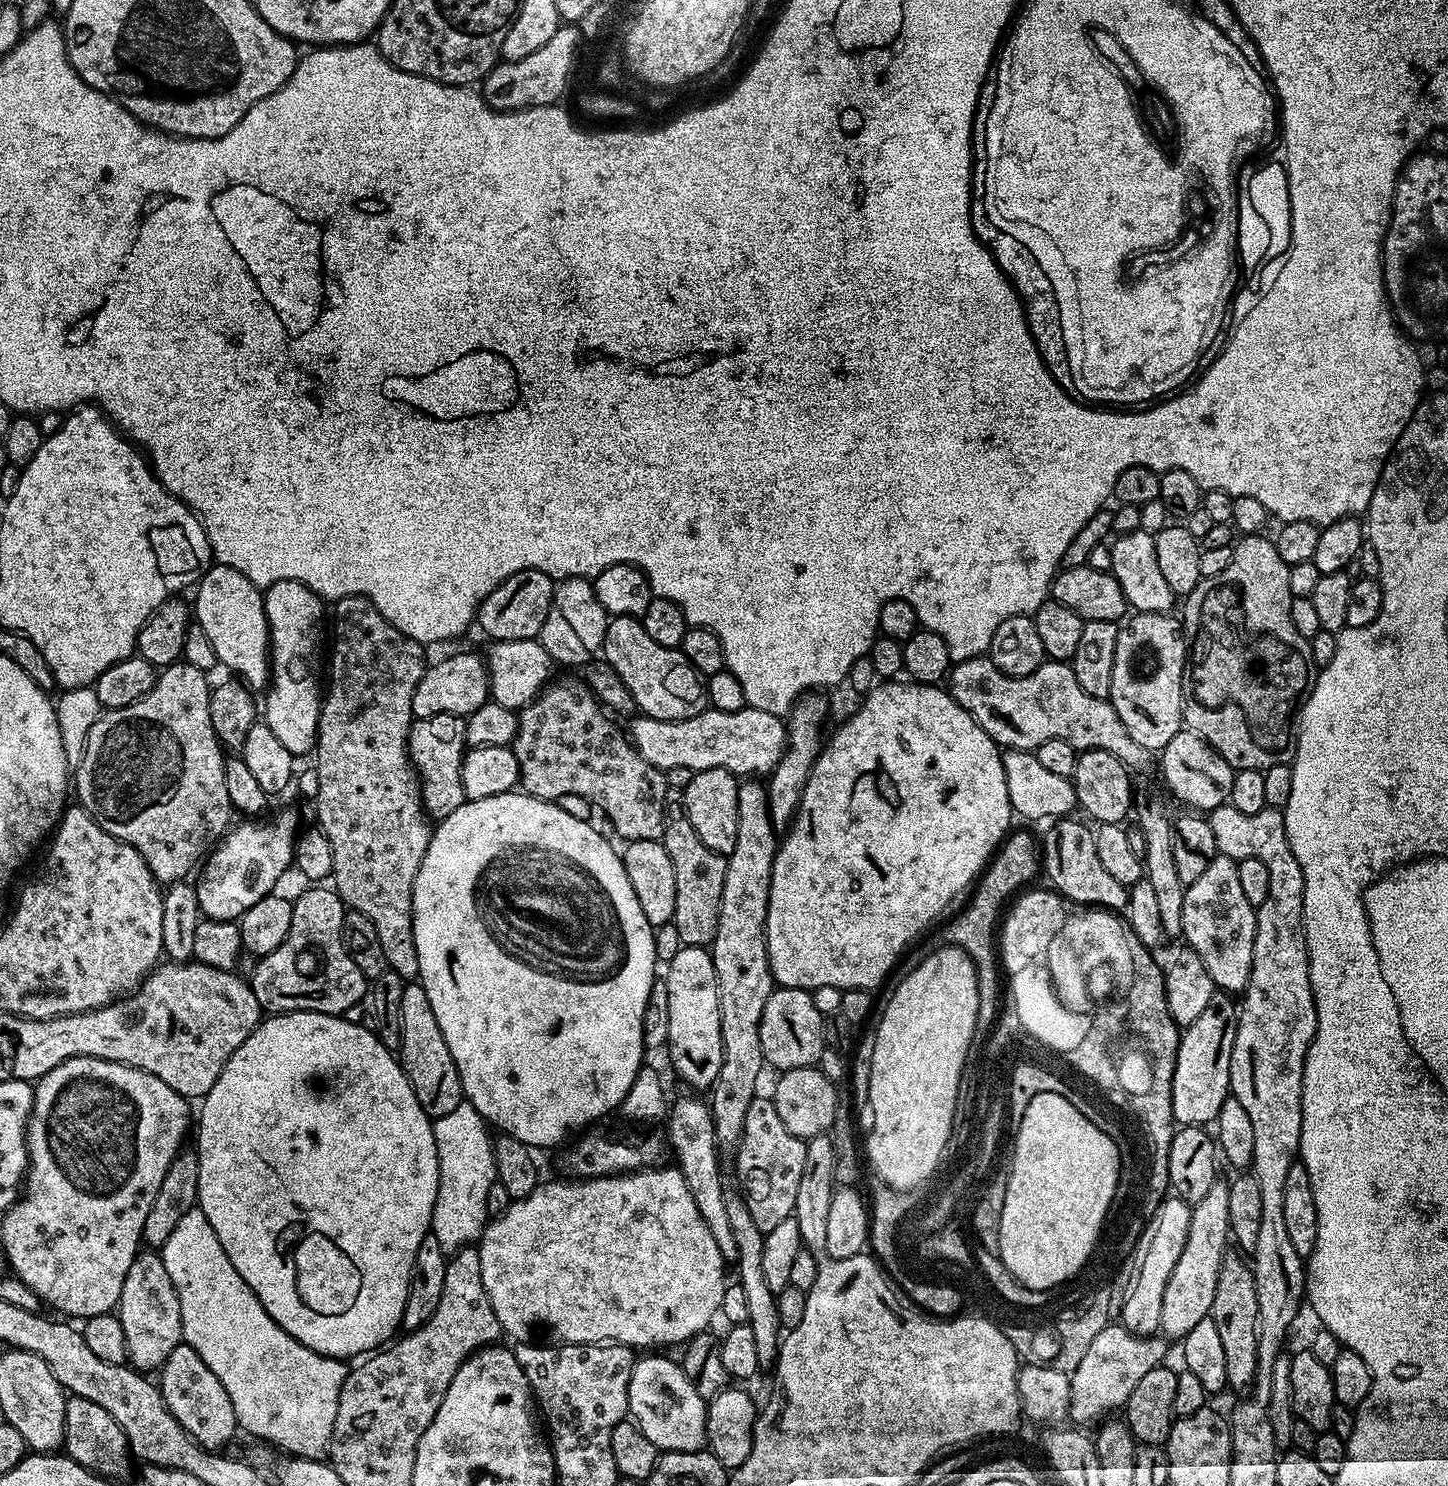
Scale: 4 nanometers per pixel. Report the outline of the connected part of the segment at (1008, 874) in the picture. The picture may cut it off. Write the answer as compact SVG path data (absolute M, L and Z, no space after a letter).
M1013 831L1011 835L1005 839L1004 843L1000 845L998 851L993 855L990 863L985 867L982 875L979 877L978 883L975 885L976 893L972 896L972 901L968 904L968 909L965 910L961 916L956 916L952 920L952 924L948 924L945 928L940 928L936 933L931 933L933 945L948 945L955 946L962 951L967 952L969 958L972 959L972 964L976 968L976 981L978 982L978 994L980 995L980 1005L978 1006L978 1018L976 1019L977 1029L984 1030L988 1028L996 1020L996 1011L1000 1008L1000 974L1002 975L1001 969L998 967L998 944L994 939L992 941L992 935L994 937L998 932L998 921L1001 919L1002 910L1000 907L1004 903L1007 905L1009 901L1013 899L1032 879L1035 878L1036 872L1041 871L1042 860L1038 855L1038 840L1031 836L1028 832L1016 832Z

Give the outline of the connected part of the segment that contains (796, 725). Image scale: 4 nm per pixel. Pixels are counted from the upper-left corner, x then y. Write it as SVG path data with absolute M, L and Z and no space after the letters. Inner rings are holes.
M809 690L788 711L786 717L788 746L784 749L778 766L766 780L770 822L778 834L787 833L792 827L792 821L796 818L797 810L800 809L802 794L806 790L806 782L810 778L810 770L816 759L820 757L822 737L825 735L824 719L828 716L828 700L824 696L827 695ZM820 735L822 735L821 740Z

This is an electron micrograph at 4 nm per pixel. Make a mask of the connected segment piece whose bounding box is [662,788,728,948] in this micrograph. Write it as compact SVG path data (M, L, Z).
M669 788L664 799L664 838L666 854L674 862L674 882L678 886L678 898L674 902L672 923L678 930L681 945L703 948L711 945L718 930L718 910L722 902L722 886L726 882L728 857L710 850L698 838L690 818L684 813L684 794L681 789Z

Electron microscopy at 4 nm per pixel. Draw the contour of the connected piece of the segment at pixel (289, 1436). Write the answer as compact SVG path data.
M200 1207L186 1210L186 1214L180 1219L178 1226L174 1226L174 1230L171 1231L170 1238L166 1238L162 1255L166 1274L170 1274L170 1282L174 1282L174 1290L178 1294L178 1306L182 1310L183 1343L191 1346L198 1354L198 1358L202 1358L202 1362L206 1362L206 1366L210 1366L210 1370L214 1370L214 1378L218 1378L218 1382L222 1382L222 1386L226 1386L226 1394L230 1394L230 1402L234 1406L237 1425L243 1431L245 1428L250 1435L256 1436L252 1438L257 1441L267 1441L285 1453L301 1456L307 1460L325 1459L328 1455L330 1434L334 1430L334 1418L338 1418L338 1398L344 1385L344 1379L348 1377L349 1365L345 1361L335 1360L333 1356L323 1356L302 1346L302 1342L290 1338L290 1334L286 1334L286 1330L282 1330L282 1326L278 1326L278 1322L274 1322L274 1318L270 1318L270 1314L266 1314L266 1310L262 1306L262 1302L258 1302L254 1290L250 1290L250 1286L246 1286L246 1282L242 1282L242 1274L238 1274L238 1270L234 1270L234 1262L230 1262L230 1258L226 1258L226 1250L222 1250L222 1242L218 1242L218 1234L214 1234L206 1214L202 1214Z

